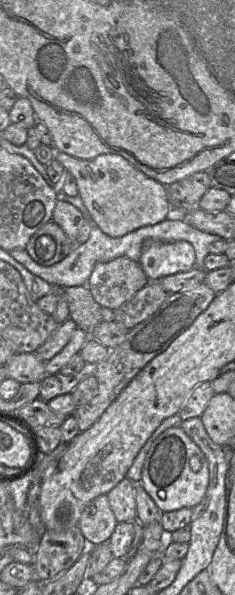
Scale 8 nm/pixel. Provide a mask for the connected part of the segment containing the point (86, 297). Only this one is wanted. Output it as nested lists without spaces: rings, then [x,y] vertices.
[[[87,286],[53,288],[67,301],[70,319],[77,328],[91,335],[103,317],[102,306],[95,301]]]

